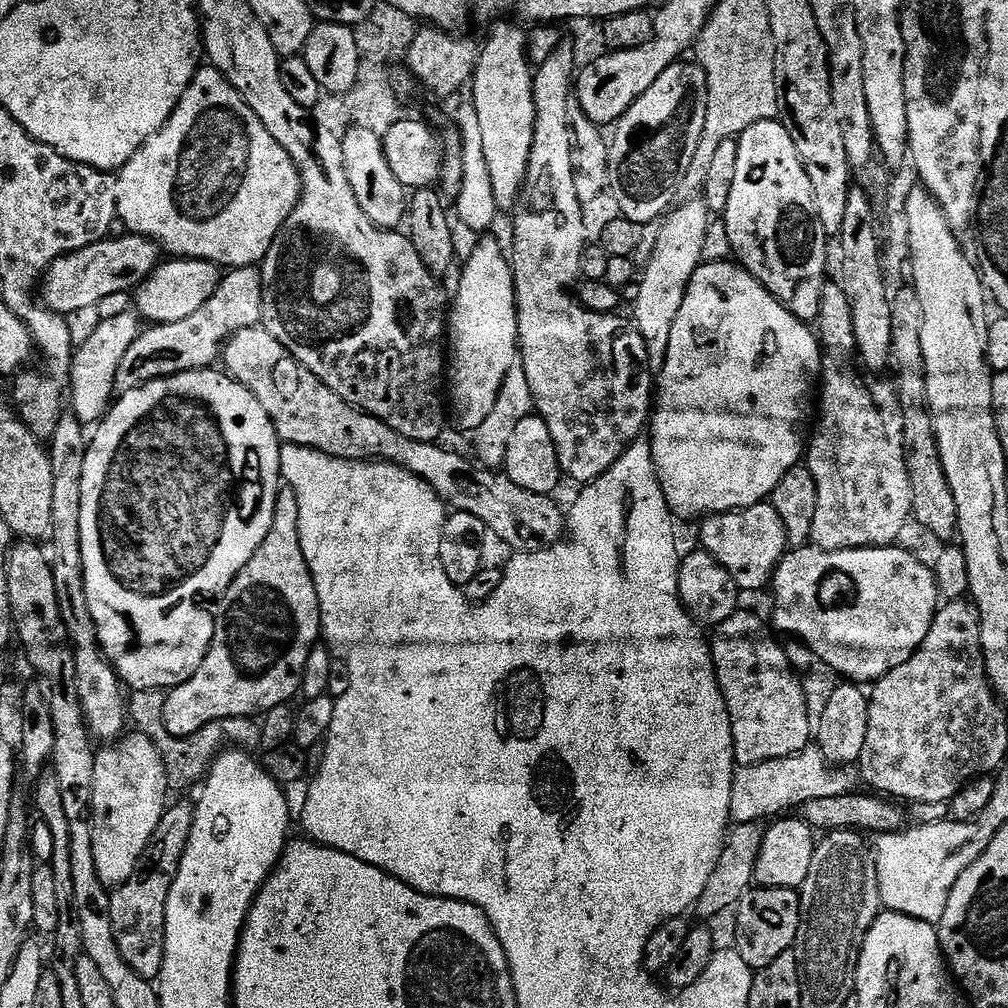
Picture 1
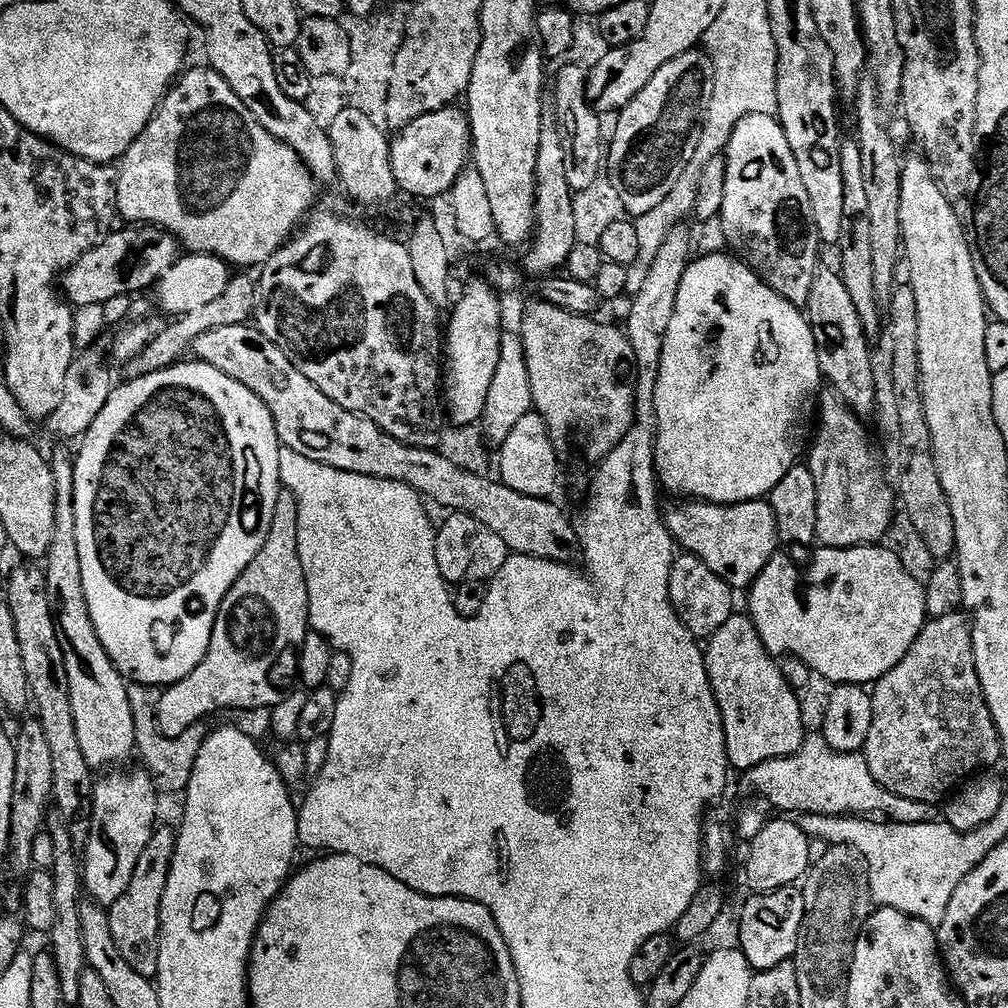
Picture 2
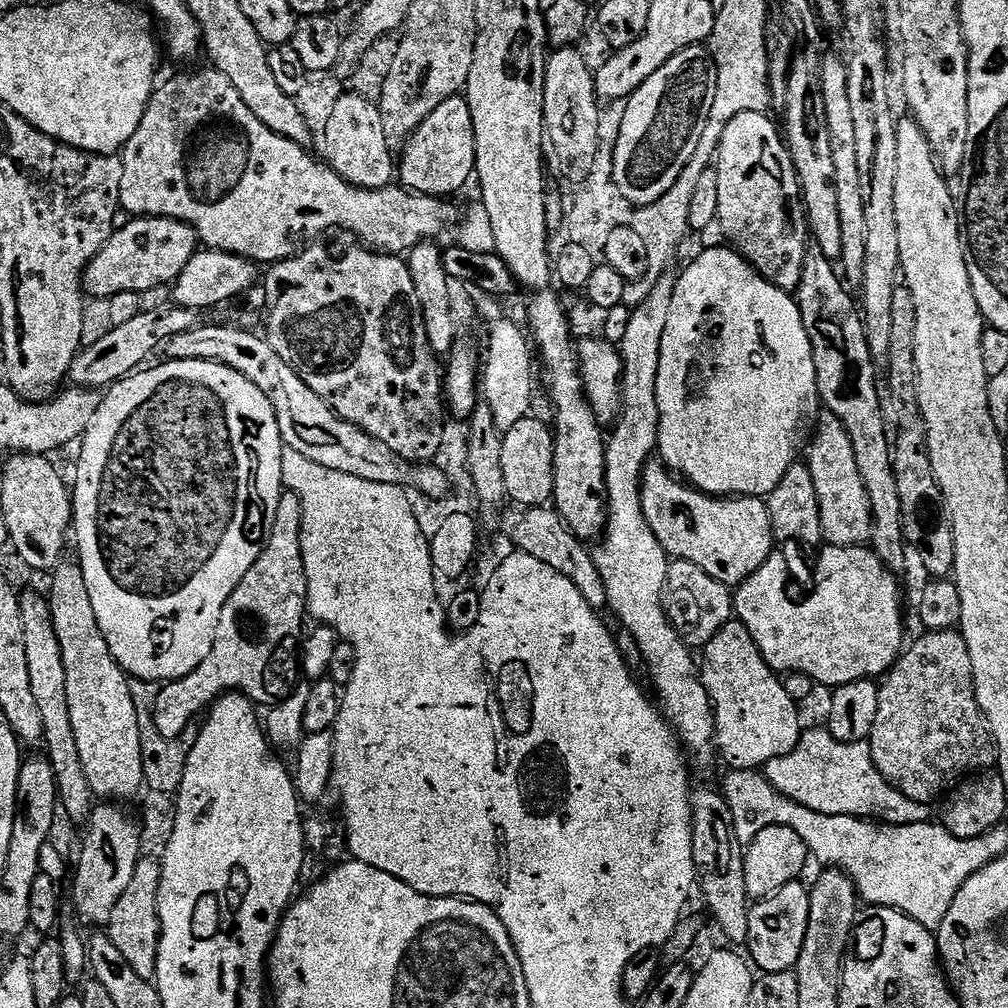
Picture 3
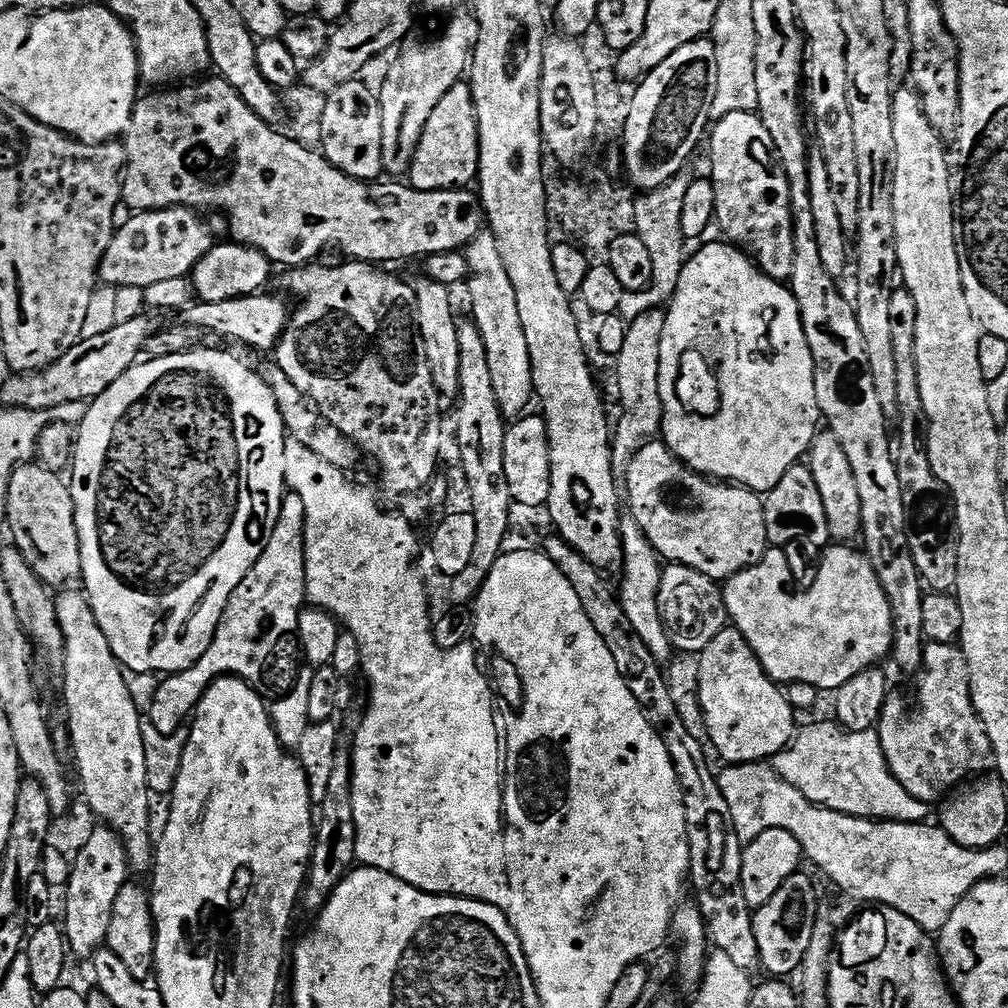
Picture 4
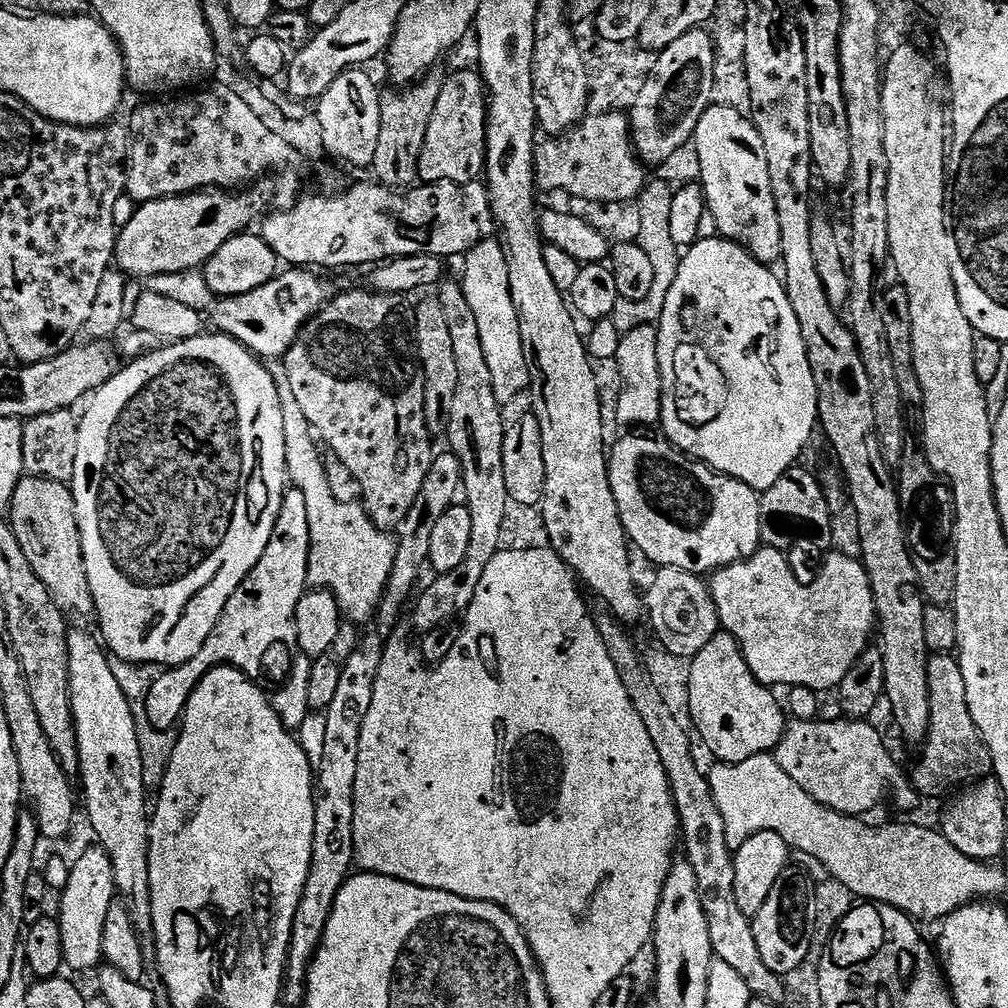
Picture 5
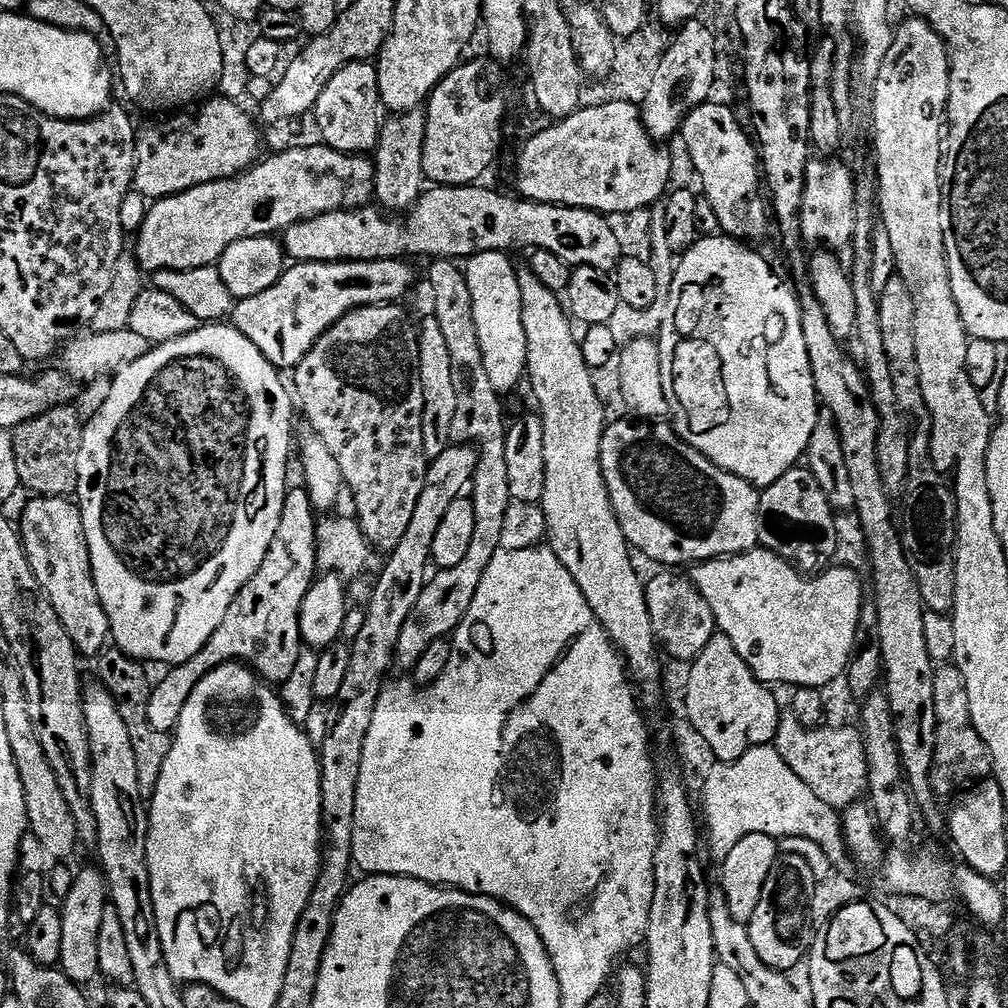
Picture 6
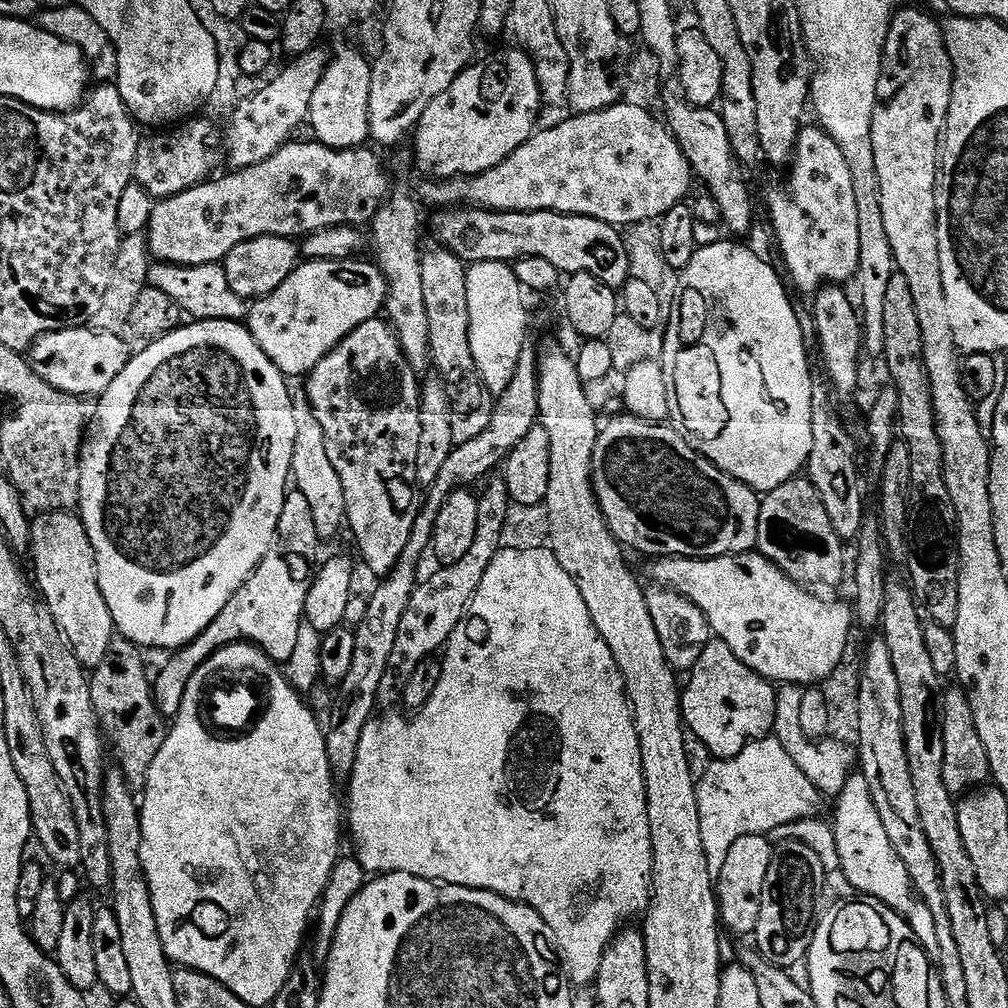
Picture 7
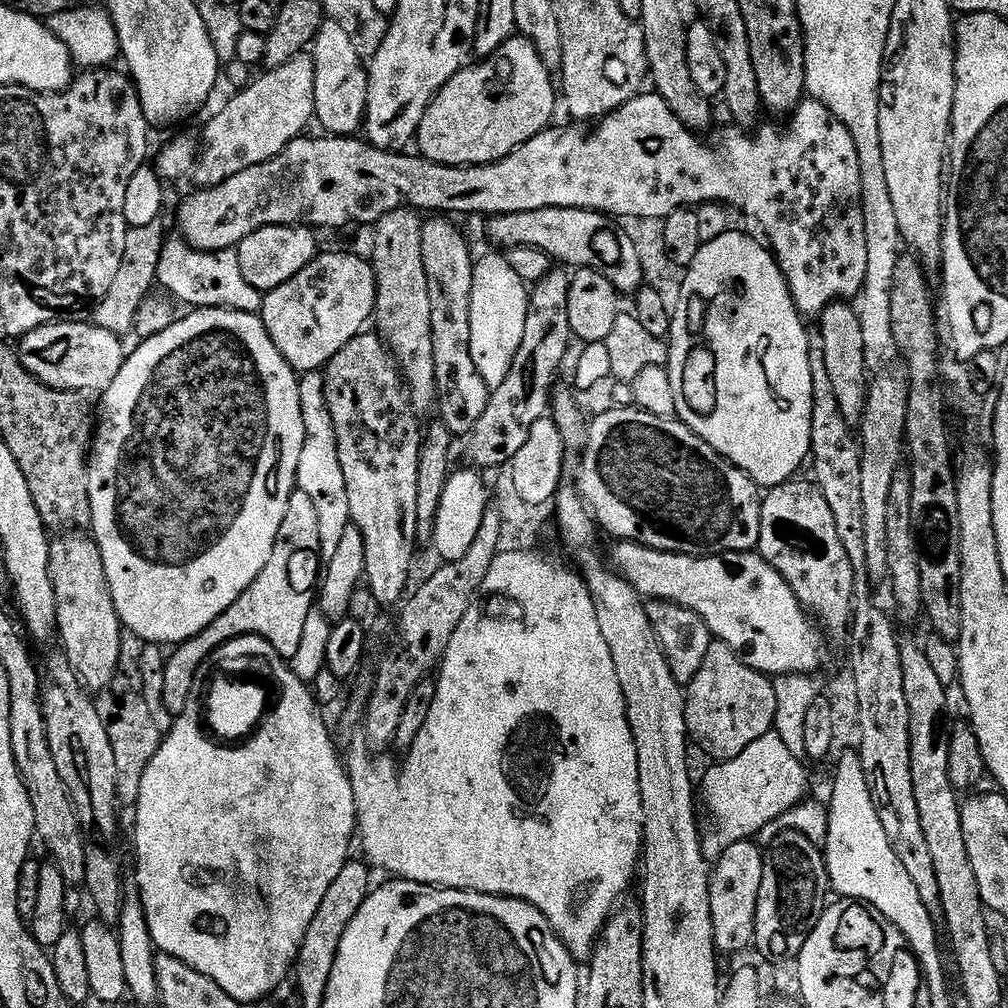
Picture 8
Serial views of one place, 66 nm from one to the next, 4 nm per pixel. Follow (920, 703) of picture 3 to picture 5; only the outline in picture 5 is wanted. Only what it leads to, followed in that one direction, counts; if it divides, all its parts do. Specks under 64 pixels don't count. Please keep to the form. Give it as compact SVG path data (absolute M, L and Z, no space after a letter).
M952 654L933 655L928 661L928 685L930 730L922 745L924 757L910 771L912 787L924 798L951 793L961 786L991 777L994 772L992 755L966 702L966 678L959 659Z

